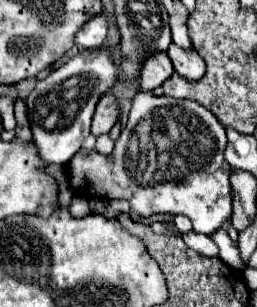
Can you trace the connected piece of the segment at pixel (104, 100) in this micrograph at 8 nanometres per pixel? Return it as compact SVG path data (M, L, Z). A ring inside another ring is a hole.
M102 95L98 105L96 105L96 111L94 111L94 117L92 117L92 135L98 137L102 133L110 133L110 129L114 127L116 119L118 119L118 113L120 113L120 105L116 101L114 95Z

